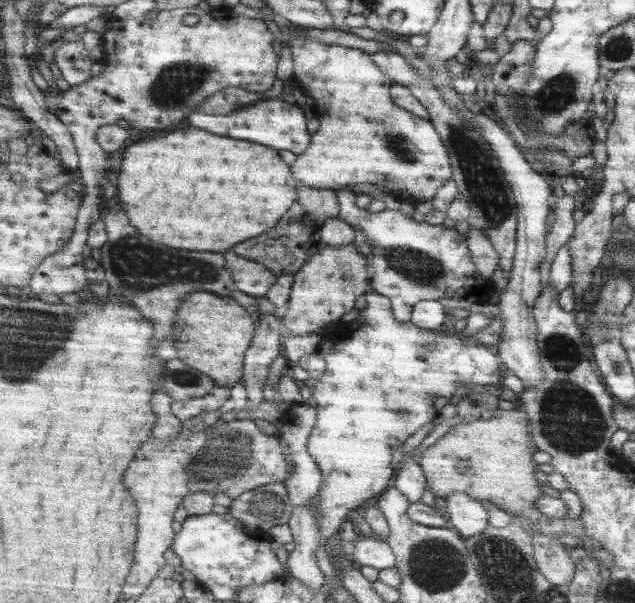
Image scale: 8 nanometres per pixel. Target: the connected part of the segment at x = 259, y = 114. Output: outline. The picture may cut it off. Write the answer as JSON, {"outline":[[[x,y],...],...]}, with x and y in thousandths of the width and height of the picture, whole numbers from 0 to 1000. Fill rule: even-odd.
{"outline":[[[414,163],[376,186],[361,189],[361,192],[329,192],[329,189],[310,186],[310,189],[301,189],[294,199],[301,202],[301,209],[332,216],[335,222],[345,222],[345,226],[395,232],[395,235],[427,242],[433,249],[458,249],[468,259],[477,259],[490,245],[490,235],[493,235],[493,226],[483,216],[483,192],[480,192],[477,179],[458,176],[455,169],[439,169],[436,163],[433,166]]]}

